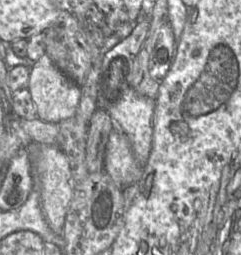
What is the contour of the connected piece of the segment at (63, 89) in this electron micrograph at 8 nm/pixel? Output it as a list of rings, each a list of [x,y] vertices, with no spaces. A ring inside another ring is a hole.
[[[48,55],[33,63],[27,89],[41,120],[59,123],[76,114],[81,87],[64,75]]]

